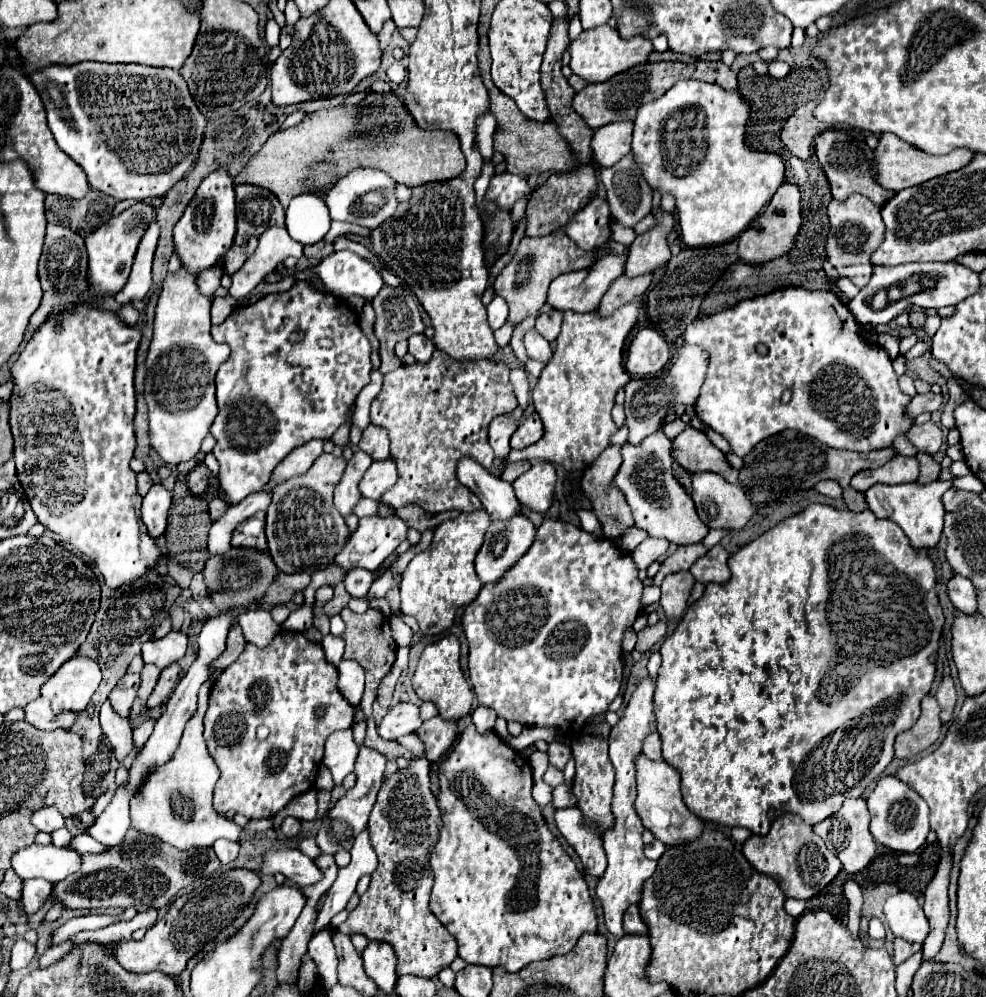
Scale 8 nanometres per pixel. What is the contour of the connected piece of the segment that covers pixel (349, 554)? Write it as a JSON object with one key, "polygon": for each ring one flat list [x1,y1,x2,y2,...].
{"polygon":[[395,514,361,518,359,528,351,532,349,544,337,554,335,562,343,572,355,566,377,570,377,566,405,540,405,532,407,524]]}

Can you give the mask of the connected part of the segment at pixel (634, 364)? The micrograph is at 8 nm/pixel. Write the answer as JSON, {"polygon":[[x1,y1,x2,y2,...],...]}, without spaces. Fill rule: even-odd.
{"polygon":[[639,328,631,338,627,351,625,368,631,376,653,376,671,358,669,344,661,334,651,328]]}

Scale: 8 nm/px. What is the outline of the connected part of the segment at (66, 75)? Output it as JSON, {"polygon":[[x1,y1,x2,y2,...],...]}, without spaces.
{"polygon":[[79,62,73,66,49,64,25,74,41,94,55,142,85,170,93,190,115,200,161,198,193,168,207,120,199,112,179,72,141,64]]}

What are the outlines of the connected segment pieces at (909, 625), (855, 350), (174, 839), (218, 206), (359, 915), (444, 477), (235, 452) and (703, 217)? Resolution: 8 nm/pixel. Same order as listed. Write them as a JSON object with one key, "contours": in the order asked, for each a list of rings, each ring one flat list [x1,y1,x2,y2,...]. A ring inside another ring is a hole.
{"contours":[[[809,504,799,514,793,514,777,526,763,532,753,542,739,548,729,558,731,578,723,586,707,584,703,596,687,608,683,620,671,636,661,644,663,664,655,686,655,716,657,732,663,734,663,758,681,774,681,794,685,806,705,822,723,826,745,826,753,834,767,834,771,822,789,812,813,826,835,814,847,798,859,798,865,788,893,760,893,742,899,732,909,730,919,718,919,704,931,692,939,638,945,624,943,608,937,600,937,572,925,548,913,548,909,538,897,524,887,518,873,516,871,510,851,512,837,510,827,504],[867,656,899,656,893,660,873,660]],[[789,286,741,300,723,312,699,316,687,326,685,342,701,346,709,354,707,376,695,402,695,414,705,426,719,432,737,456,745,456,753,444,785,428,795,428,831,448,869,452,891,446,899,434,913,426,913,418,907,414,911,396,899,390,887,352,863,336,861,324,831,290],[757,344,765,344,769,352,761,356],[785,388,793,388,793,398,787,404,781,402]],[[206,681,199,689,198,708,195,716,185,724,185,732,177,752,173,754,173,760,169,760,169,764,165,764,161,772,153,772,153,776,149,776,149,784,145,784,145,788,133,798,133,804,130,804,130,816,133,820,131,826,137,832,159,838,161,842,171,844,179,850,207,848,213,846,215,840,219,838,239,842,243,832,264,832,274,827,274,818,268,818,251,820,241,828,233,820,225,820,211,806,213,788,219,778,217,766,209,756,203,740,203,718,208,707,211,688,211,682]],[[217,170,201,182,185,214,175,224,173,228,175,250,173,252,179,256,183,268,189,268,189,272,199,272,201,266,209,268,227,254,227,250,233,246,233,232,235,232,233,180,227,176,225,170]],[[415,760,409,768,385,778,369,818,371,844,379,856,379,866,371,874,371,884,361,896,359,906,349,912,349,918,339,928,335,928,347,936,363,934,369,940,389,942,399,960,399,976,415,974,433,978,457,956,457,942,447,936,445,926,429,910,429,892,433,886,429,854,439,840,439,828,441,814,429,788,427,760]],[[435,350,433,358,425,364,401,366,389,372,383,380,379,396,371,404,371,422,389,430,391,438,391,458,395,458,399,468,397,484,381,496,381,502,393,512,417,504,427,514,439,514,447,510,457,512,477,512,481,510,481,500,457,480,457,464,461,458,469,456,477,460,485,470,493,468,493,450,487,442,487,426,499,416,513,412,517,400,509,384,509,368,503,362,493,360,453,360,449,354]],[[299,282,295,284,289,292,283,292,283,294,267,294,263,296,261,300,257,300,255,304,249,304,249,306,237,306,223,324,217,324,217,326,211,326,211,338,215,342,225,342,229,344,231,348,231,356,225,364,221,364,219,372,217,372,217,404,219,404,219,414,211,426,211,434,213,438,217,440,215,448,213,448,213,454,219,462,219,484,221,484,221,490,223,494,231,500,231,504,237,504,241,502,243,498,247,498,249,494,257,492,267,476,271,474,271,470,297,446,313,440,313,438,331,438,335,434,335,430,343,424,345,420,345,412,349,410,349,406,353,404,353,400,357,398,359,390,369,382,369,372,371,372,371,360,369,360,369,354,371,354,371,344,369,340,363,336,363,332,359,330,359,324,357,324,357,314,349,308,349,304,345,300,337,300,335,296,329,296,329,294,323,294,323,292,315,292,307,282]],[[679,80,659,100,643,104,637,110,633,130,633,160,643,172,651,190,671,194,675,198,675,214,681,226,681,236,687,234,691,248,725,244,745,232,751,222,771,202,777,188,785,182,785,162,779,154,753,150,745,142,745,126,749,122,751,104,739,90,725,90,717,84,701,80]]]}

